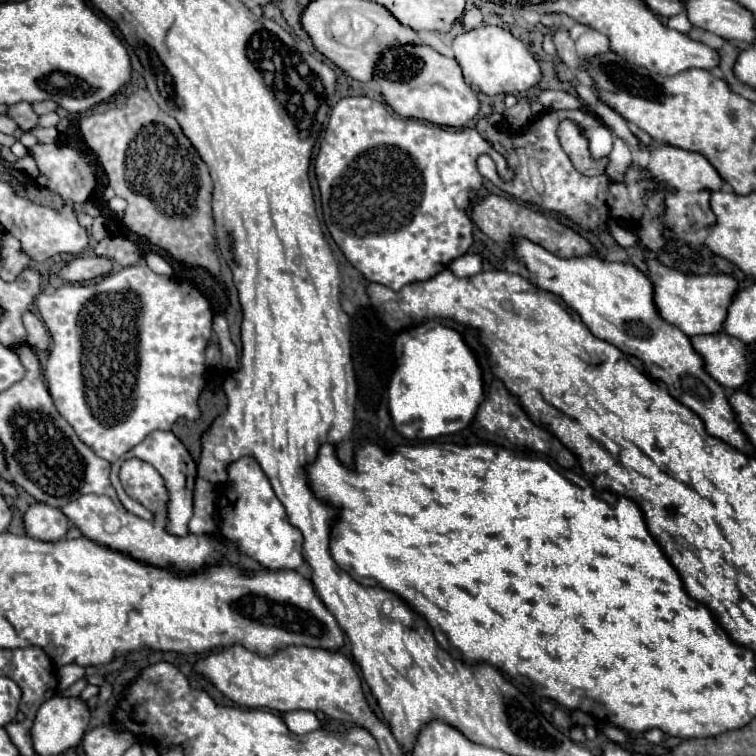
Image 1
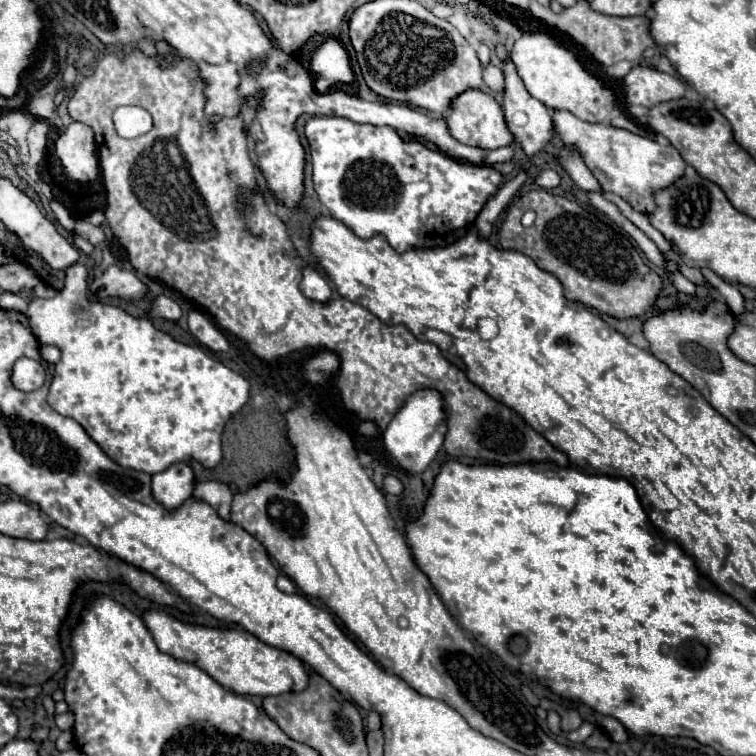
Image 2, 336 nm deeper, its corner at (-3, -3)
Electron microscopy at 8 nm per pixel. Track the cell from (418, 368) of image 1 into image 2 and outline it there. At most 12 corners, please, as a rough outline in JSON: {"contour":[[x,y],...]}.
{"contour":[[421,389],[387,425],[399,467],[423,473],[441,449],[441,395]]}

